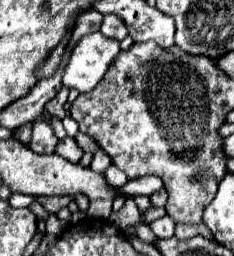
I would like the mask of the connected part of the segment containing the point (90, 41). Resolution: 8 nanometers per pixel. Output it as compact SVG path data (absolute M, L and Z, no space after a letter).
M100 31L82 37L72 47L68 65L64 67L64 87L74 87L80 93L92 91L100 83L118 53L120 41L104 37Z

